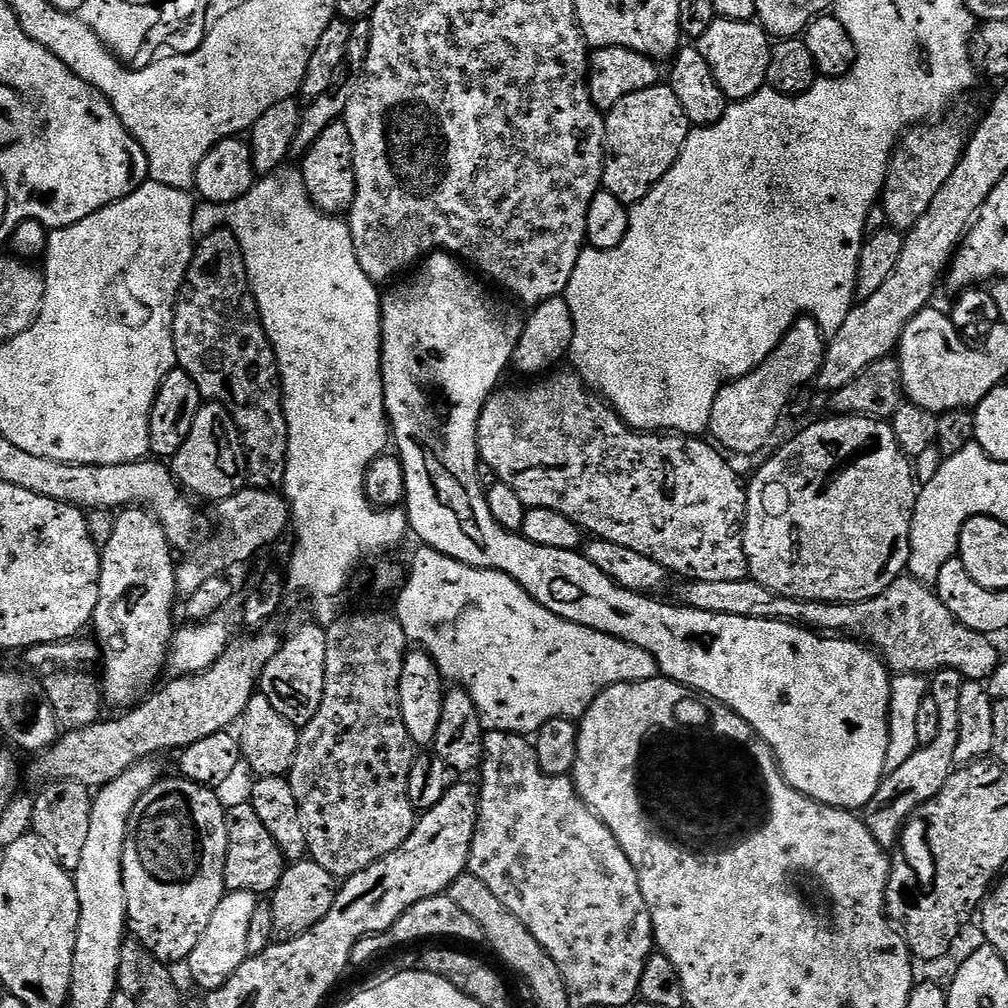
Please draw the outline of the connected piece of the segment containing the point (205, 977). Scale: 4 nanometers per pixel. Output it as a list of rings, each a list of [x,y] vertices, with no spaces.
[[[228,892],[222,902],[218,902],[218,908],[214,910],[202,938],[198,938],[198,946],[194,946],[186,961],[193,982],[204,988],[205,993],[213,992],[215,988],[222,986],[236,973],[238,966],[242,966],[242,962],[248,959],[246,933],[250,931],[250,918],[257,903],[258,896],[255,892]]]

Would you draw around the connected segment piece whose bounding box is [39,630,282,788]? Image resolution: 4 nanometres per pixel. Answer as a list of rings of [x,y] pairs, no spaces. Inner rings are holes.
[[[264,631],[229,639],[223,654],[206,671],[172,678],[161,692],[153,691],[135,706],[121,711],[124,713],[117,720],[101,718],[90,727],[65,731],[39,757],[41,768],[50,772],[51,779],[80,781],[89,788],[99,788],[118,778],[138,760],[155,757],[155,752],[167,748],[183,750],[202,738],[210,738],[210,734],[231,729],[257,691],[260,669],[280,649],[281,637]]]

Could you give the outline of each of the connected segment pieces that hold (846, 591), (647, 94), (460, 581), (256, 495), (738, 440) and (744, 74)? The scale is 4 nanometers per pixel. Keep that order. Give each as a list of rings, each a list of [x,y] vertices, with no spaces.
[[[829,415],[829,420],[820,420],[804,428],[789,444],[784,444],[756,472],[752,484],[747,485],[748,509],[744,515],[744,549],[748,559],[748,574],[766,590],[795,600],[813,600],[827,604],[857,604],[874,598],[886,590],[900,576],[905,575],[910,558],[910,526],[918,495],[918,480],[912,477],[913,461],[904,455],[894,438],[891,423],[871,420],[865,416]]]
[[[663,83],[652,88],[638,90],[638,94],[630,94],[618,102],[604,117],[604,183],[603,191],[614,194],[618,202],[626,206],[645,200],[650,190],[674,166],[678,154],[682,154],[682,146],[686,142],[690,125],[686,118],[686,110],[682,110],[682,102],[674,94],[670,86]]]
[[[420,546],[417,549],[417,552],[412,556],[412,565],[408,568],[408,581],[405,582],[404,589],[401,590],[400,597],[396,600],[394,615],[402,626],[408,641],[415,645],[419,651],[425,652],[436,663],[440,675],[444,677],[445,681],[451,682],[455,687],[463,688],[464,692],[470,696],[478,710],[480,725],[485,730],[490,732],[517,732],[519,736],[535,734],[543,724],[554,718],[579,718],[583,716],[588,705],[594,703],[610,686],[657,679],[656,659],[646,650],[642,650],[642,646],[634,646],[630,642],[619,640],[610,634],[602,634],[593,628],[575,624],[550,610],[546,610],[546,606],[539,604],[517,580],[502,574],[498,570],[466,566],[462,562],[458,562],[454,558],[427,546]]]
[[[242,487],[230,494],[230,498],[219,501],[215,508],[216,533],[197,552],[189,551],[189,556],[176,564],[176,590],[181,597],[194,594],[202,582],[227,573],[227,568],[246,563],[255,552],[270,547],[290,528],[288,502],[279,491],[271,488]]]
[[[801,318],[794,321],[792,329],[782,338],[780,345],[769,354],[766,362],[762,362],[762,366],[750,370],[750,374],[746,374],[742,378],[731,380],[729,384],[724,385],[722,390],[718,390],[718,394],[714,398],[714,406],[710,410],[710,422],[708,423],[711,439],[721,449],[727,450],[729,453],[731,453],[730,451],[737,452],[740,456],[752,456],[755,452],[762,451],[767,446],[768,439],[775,434],[780,419],[785,419],[792,396],[800,388],[811,385],[819,377],[825,347],[826,337],[815,320]]]
[[[717,18],[710,30],[702,34],[698,47],[702,58],[706,58],[718,86],[728,95],[729,101],[745,100],[765,87],[772,44],[768,33],[759,23],[751,20],[734,22]]]

